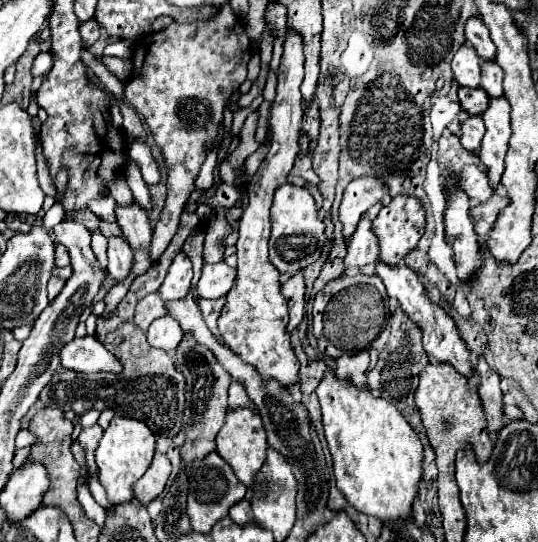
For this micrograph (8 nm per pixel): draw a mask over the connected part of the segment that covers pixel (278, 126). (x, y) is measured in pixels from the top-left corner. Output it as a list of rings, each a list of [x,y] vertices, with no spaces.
[[[288,29],[284,55],[280,63],[280,77],[276,99],[272,103],[272,145],[268,157],[262,161],[260,169],[252,177],[248,191],[248,205],[240,219],[240,237],[236,243],[238,255],[238,275],[234,287],[228,293],[228,301],[218,319],[218,329],[224,343],[240,355],[246,363],[252,363],[264,379],[278,379],[284,387],[292,387],[298,381],[298,359],[290,345],[290,335],[286,333],[288,309],[286,299],[280,293],[278,277],[280,273],[268,261],[268,237],[270,237],[270,207],[274,191],[288,183],[288,173],[298,155],[298,139],[302,125],[302,93],[300,83],[304,79],[304,55],[302,39]]]

